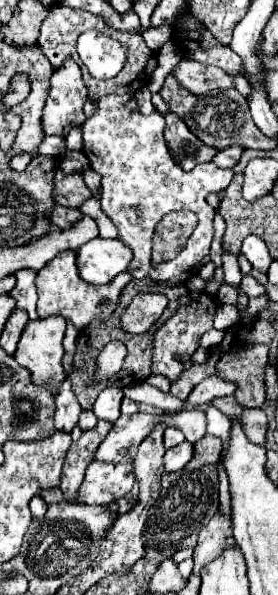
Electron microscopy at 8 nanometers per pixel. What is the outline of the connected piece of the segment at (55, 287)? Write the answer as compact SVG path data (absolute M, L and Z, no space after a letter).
M63 251L51 263L47 263L41 271L38 271L35 278L38 301L37 313L39 317L49 317L49 315L61 315L73 323L77 331L85 329L93 319L109 319L113 311L119 305L119 295L123 287L129 283L127 273L119 273L115 279L111 279L107 285L89 285L83 279L79 279L77 269L75 269L75 253L73 251Z

